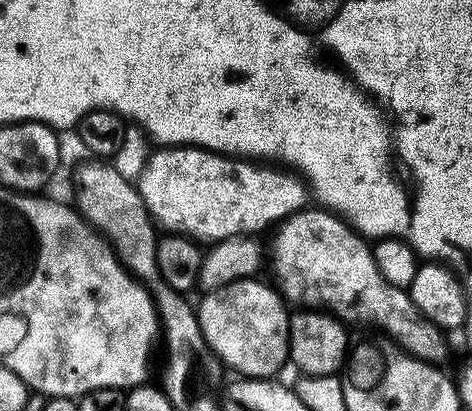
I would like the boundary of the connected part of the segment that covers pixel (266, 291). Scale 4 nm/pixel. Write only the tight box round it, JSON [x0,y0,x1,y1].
[197,279,291,379]

